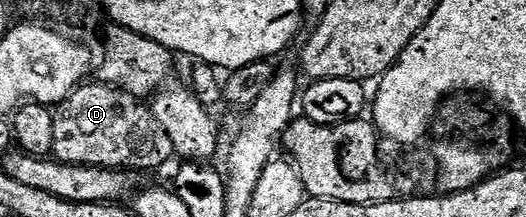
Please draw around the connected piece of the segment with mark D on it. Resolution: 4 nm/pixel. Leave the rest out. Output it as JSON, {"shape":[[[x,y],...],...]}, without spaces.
{"shape":[[[101,81],[83,82],[54,111],[53,158],[60,163],[117,167],[135,172],[162,167],[175,158],[174,146],[160,121],[139,96]]]}

